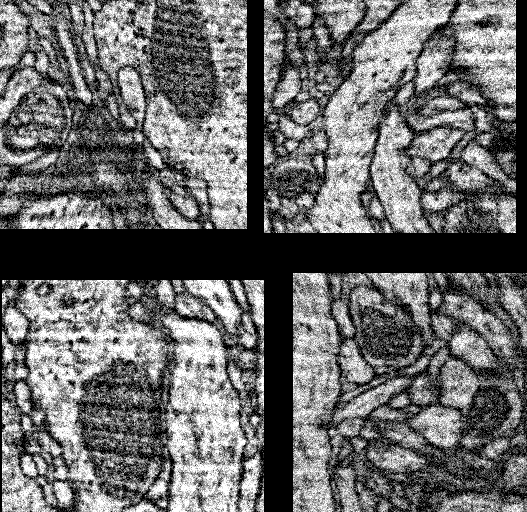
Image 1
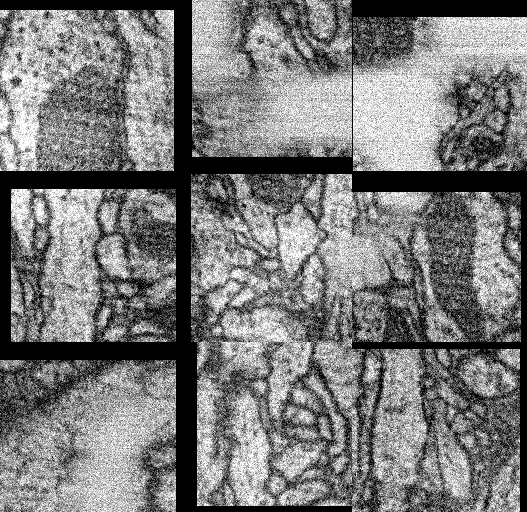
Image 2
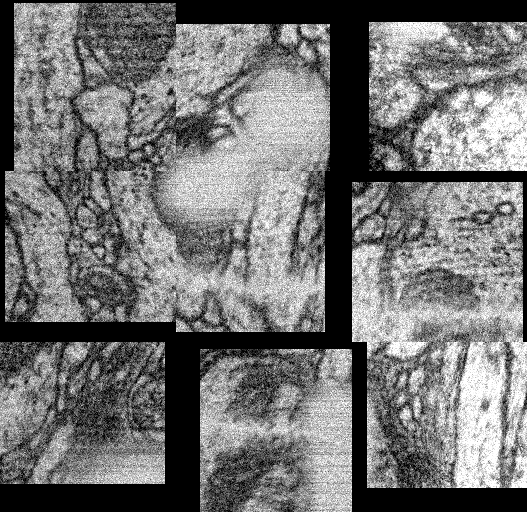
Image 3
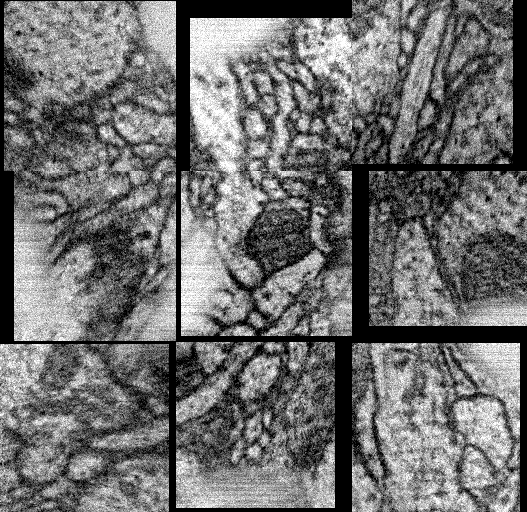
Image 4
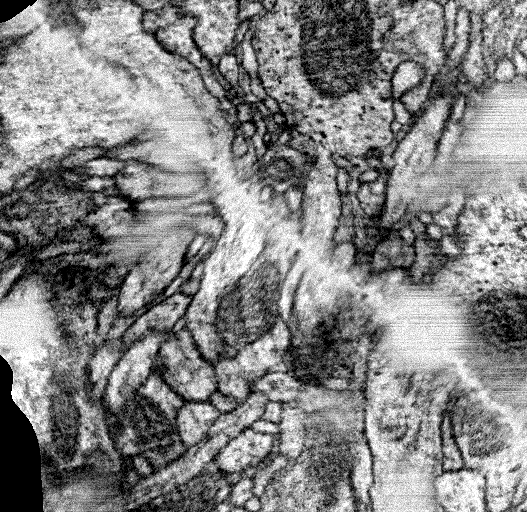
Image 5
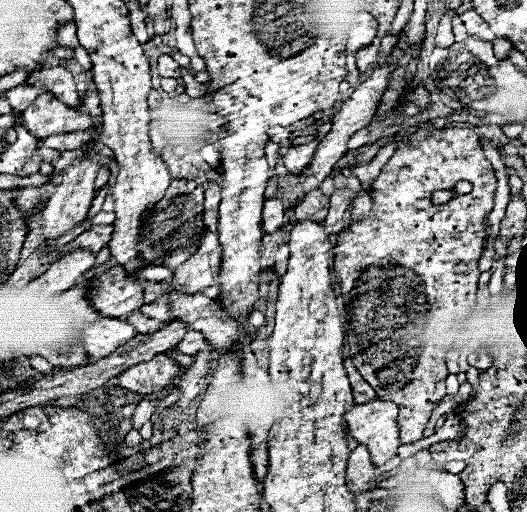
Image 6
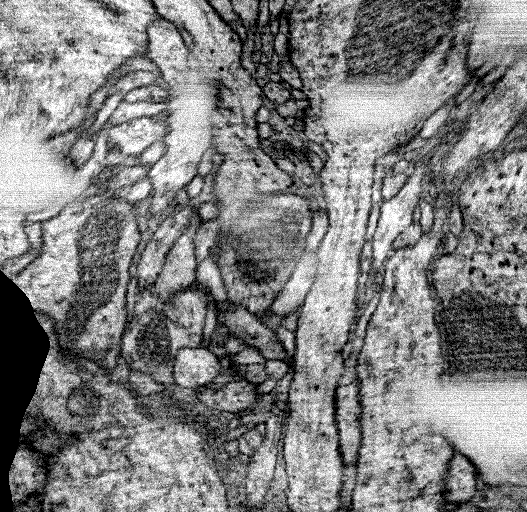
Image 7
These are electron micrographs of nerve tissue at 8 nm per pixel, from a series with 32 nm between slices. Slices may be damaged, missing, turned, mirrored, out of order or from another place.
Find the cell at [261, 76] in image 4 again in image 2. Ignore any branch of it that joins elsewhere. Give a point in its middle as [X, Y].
[487, 70]

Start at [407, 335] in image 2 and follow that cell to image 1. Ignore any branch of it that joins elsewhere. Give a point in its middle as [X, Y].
[492, 410]

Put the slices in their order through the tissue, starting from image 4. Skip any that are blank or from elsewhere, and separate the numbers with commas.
4, 5, 6, 3, 1, 7, 2

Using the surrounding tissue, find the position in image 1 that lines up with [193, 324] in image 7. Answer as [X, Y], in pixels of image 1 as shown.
[448, 383]

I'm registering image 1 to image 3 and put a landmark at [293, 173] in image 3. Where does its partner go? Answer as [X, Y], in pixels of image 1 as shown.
[229, 224]

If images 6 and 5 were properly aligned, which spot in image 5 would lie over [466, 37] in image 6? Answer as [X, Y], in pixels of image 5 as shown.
[526, 66]

